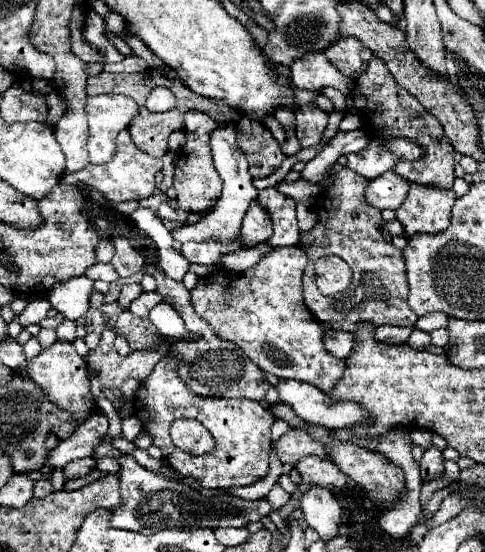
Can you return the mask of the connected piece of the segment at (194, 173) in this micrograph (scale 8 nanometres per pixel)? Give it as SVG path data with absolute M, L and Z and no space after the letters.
M187 112L185 114L185 134L187 134L187 142L183 146L183 150L177 156L177 168L175 168L175 190L177 190L177 208L185 210L185 212L203 212L207 208L211 208L215 204L215 200L219 200L219 192L221 192L221 180L215 174L215 166L211 164L211 146L207 136L211 134L211 128L215 128L215 122L211 120L211 116L207 116L205 112Z

